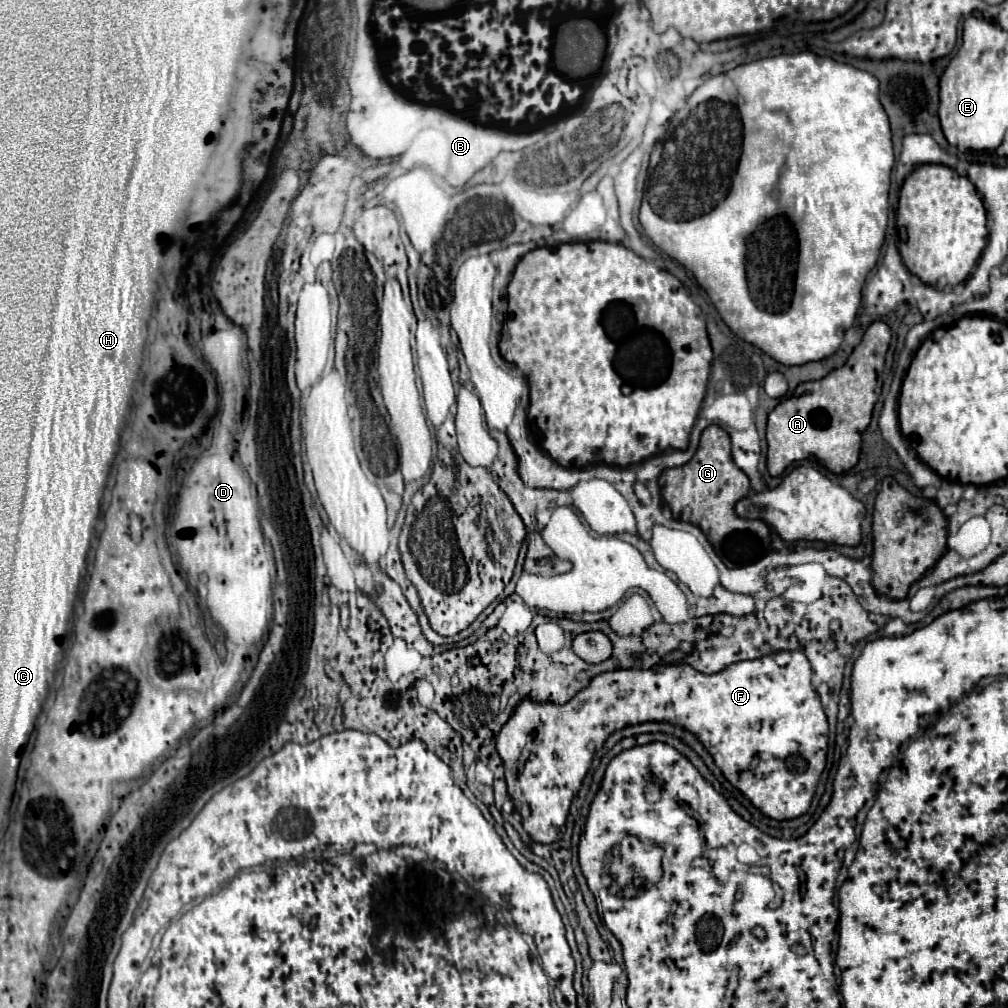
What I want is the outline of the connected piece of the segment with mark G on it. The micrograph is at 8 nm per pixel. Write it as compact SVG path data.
M720 425L706 427L696 455L682 467L664 469L658 485L674 519L698 525L726 567L756 563L772 551L768 525L764 521L746 521L734 511L736 501L750 493L750 481L744 471L734 465L730 455L730 437Z

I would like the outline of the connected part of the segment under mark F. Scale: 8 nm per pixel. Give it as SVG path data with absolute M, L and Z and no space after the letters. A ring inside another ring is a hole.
M794 651L788 653L788 657L790 661L786 665L778 665L774 655L752 661L738 661L714 675L704 675L690 665L658 665L648 671L618 669L594 677L590 685L566 705L534 703L524 699L496 739L498 755L506 767L506 777L510 781L510 797L516 805L516 811L522 815L524 831L536 843L550 845L560 841L564 835L564 823L570 811L570 803L576 797L596 753L588 749L588 745L604 745L610 733L646 721L672 723L690 731L714 757L714 763L724 773L724 777L738 791L742 791L750 799L750 803L764 815L776 821L796 819L804 815L810 807L818 779L826 765L828 721L818 693L810 683L812 669L806 655L802 651ZM526 743L532 743L530 761L514 777L512 763Z

